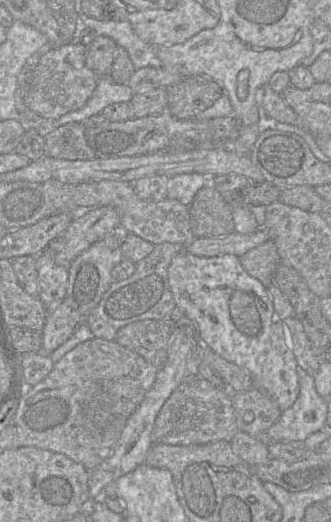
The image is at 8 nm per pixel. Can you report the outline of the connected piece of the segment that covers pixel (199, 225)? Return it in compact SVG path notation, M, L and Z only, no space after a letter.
M211 184L196 193L189 209L195 239L224 237L234 232L232 206Z

